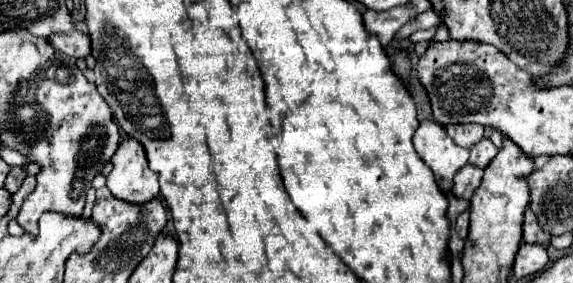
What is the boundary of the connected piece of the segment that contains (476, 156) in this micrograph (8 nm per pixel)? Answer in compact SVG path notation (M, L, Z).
M482 139L480 143L476 143L472 147L472 151L470 151L470 163L476 165L476 167L480 167L480 169L486 169L490 165L490 161L496 157L496 153L498 153L498 149L494 147L494 143L488 141L488 139Z

